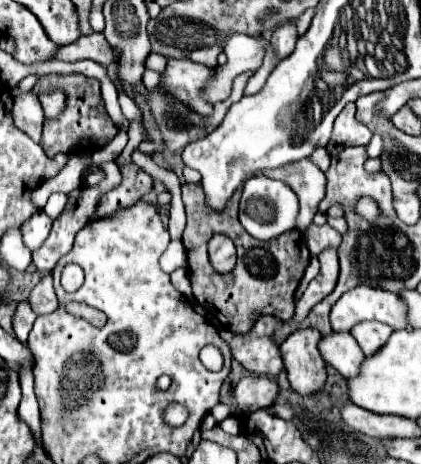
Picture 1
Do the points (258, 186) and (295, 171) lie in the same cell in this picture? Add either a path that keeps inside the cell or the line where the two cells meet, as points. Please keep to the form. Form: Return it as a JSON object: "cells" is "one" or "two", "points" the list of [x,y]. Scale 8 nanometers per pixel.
{"cells":"two","points":[[263,173],[268,178],[281,180],[296,193],[299,200],[299,212],[296,216],[295,229]]}

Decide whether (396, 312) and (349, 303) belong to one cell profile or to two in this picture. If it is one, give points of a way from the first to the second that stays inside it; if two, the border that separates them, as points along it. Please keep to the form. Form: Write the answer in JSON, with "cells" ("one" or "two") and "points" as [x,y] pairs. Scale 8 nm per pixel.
{"cells":"one","points":[[387,302]]}

